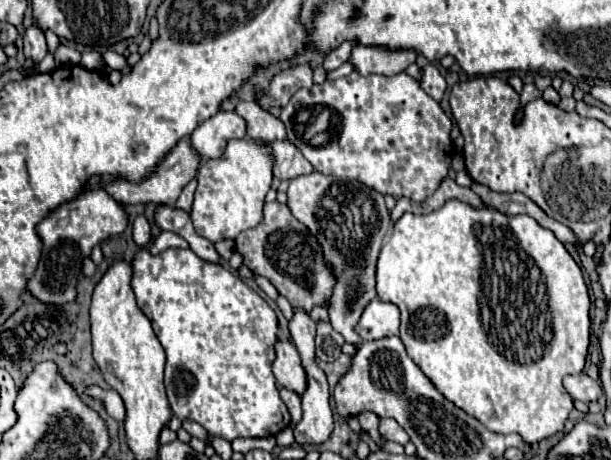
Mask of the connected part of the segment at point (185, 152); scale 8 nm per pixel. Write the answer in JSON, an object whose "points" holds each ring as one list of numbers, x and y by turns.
{"points":[[185,137,181,139,175,149,165,157,165,161,157,167,155,175,143,183,129,183,129,181,121,181,121,179,115,179,113,183,109,185,103,185,99,181,99,177,93,177,89,181,89,189,97,189,97,187,103,187,107,193,111,193,119,203,123,205,129,205,129,203,155,203,155,205,169,205,173,207,177,197,181,195,183,187,195,179,197,175,197,169,199,169,199,163,201,163,201,157,199,153,195,153,195,149,191,149,191,139]]}

